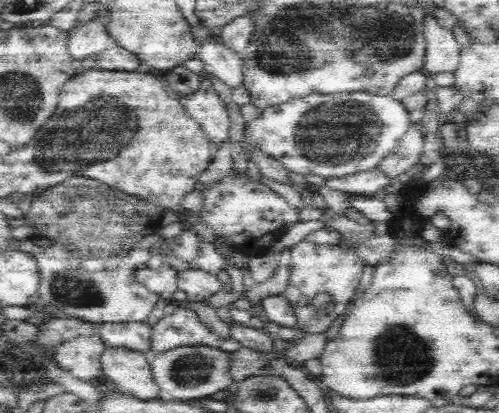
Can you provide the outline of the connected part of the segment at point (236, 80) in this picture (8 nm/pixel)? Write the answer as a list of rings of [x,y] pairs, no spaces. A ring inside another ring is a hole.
[[[208,39],[204,47],[200,49],[200,59],[204,63],[204,75],[220,79],[224,85],[230,87],[230,91],[244,85],[244,67],[242,57],[234,51],[228,51],[224,45],[218,45],[214,39]]]

